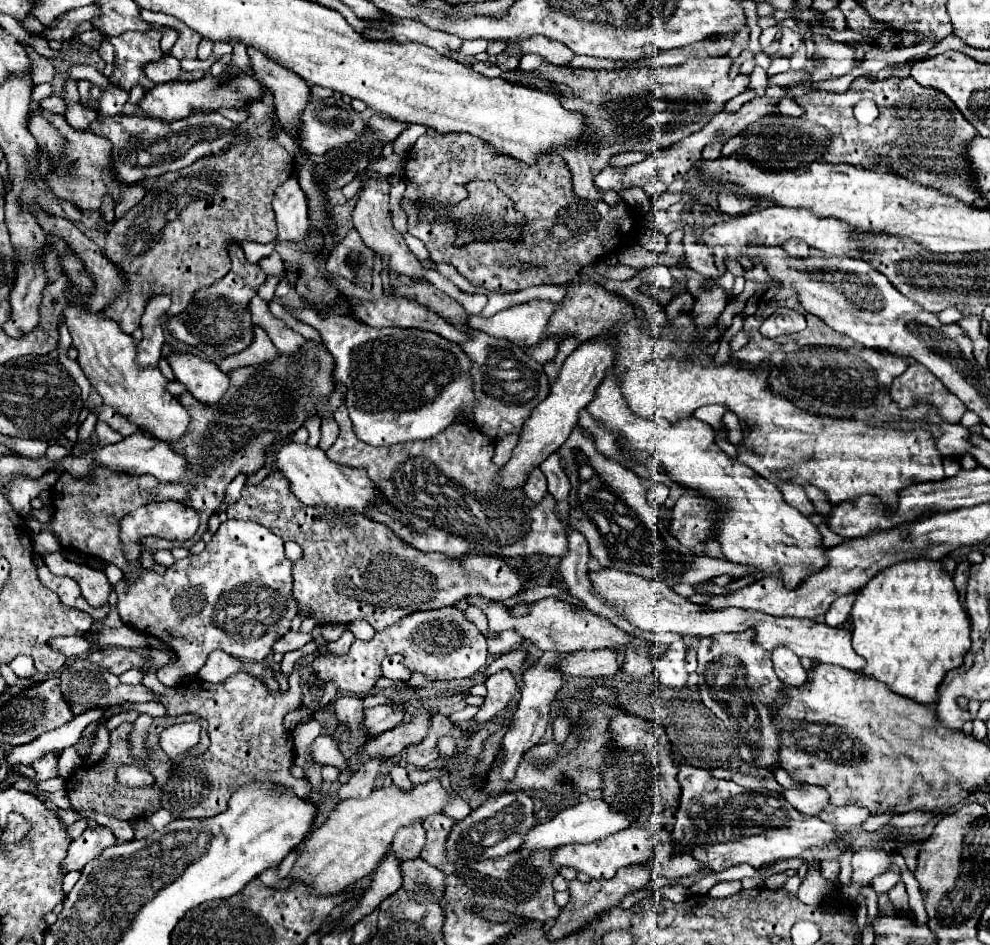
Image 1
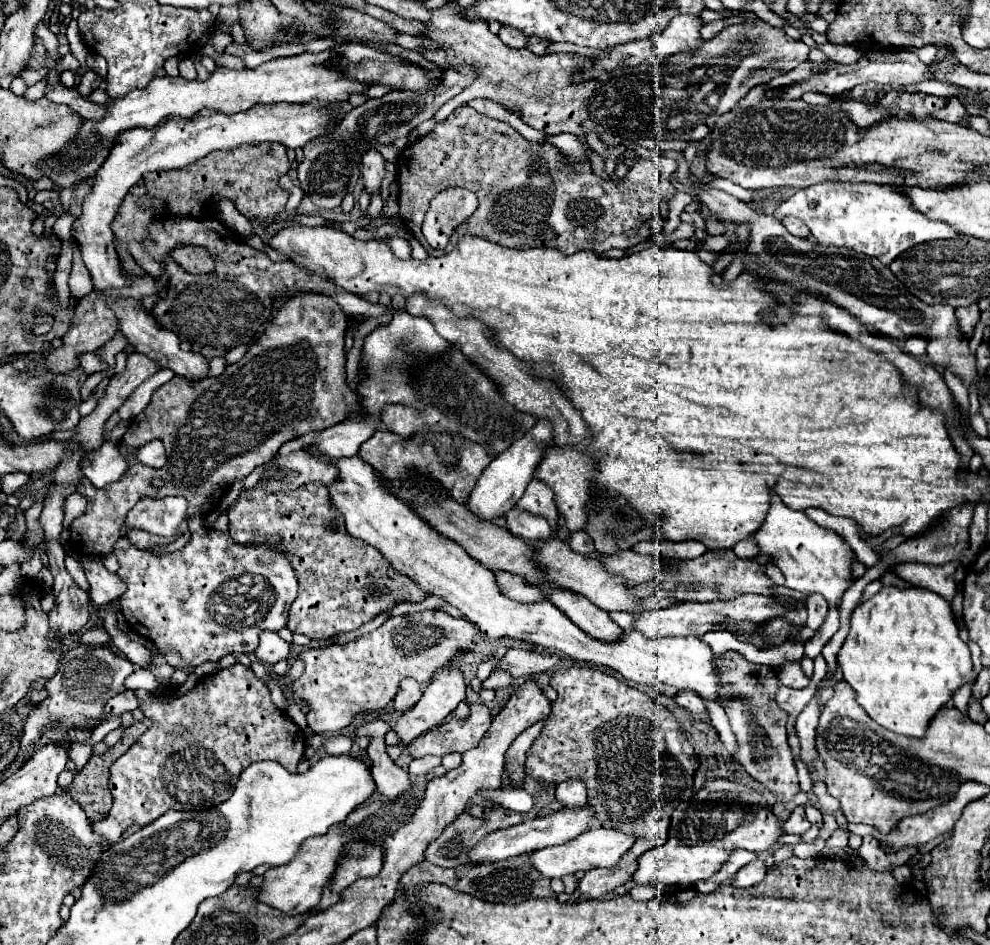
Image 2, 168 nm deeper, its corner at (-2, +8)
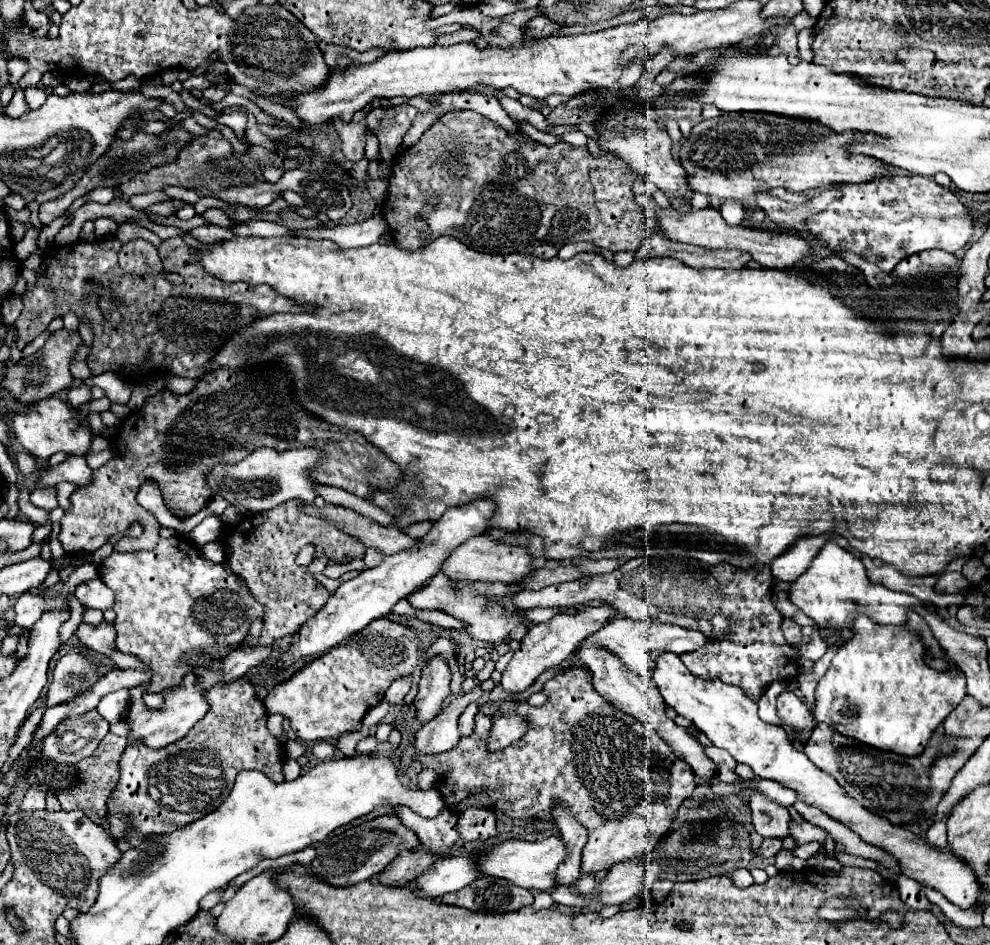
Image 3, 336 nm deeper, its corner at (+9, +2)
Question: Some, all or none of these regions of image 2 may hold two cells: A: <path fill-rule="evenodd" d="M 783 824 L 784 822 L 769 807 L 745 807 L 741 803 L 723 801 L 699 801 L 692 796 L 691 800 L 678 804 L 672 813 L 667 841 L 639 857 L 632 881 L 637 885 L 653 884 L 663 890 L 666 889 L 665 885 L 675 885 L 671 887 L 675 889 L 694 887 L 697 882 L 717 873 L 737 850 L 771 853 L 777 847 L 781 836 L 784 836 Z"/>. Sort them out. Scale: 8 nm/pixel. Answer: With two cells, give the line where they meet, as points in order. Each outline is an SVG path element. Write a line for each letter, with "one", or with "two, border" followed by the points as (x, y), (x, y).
A: one

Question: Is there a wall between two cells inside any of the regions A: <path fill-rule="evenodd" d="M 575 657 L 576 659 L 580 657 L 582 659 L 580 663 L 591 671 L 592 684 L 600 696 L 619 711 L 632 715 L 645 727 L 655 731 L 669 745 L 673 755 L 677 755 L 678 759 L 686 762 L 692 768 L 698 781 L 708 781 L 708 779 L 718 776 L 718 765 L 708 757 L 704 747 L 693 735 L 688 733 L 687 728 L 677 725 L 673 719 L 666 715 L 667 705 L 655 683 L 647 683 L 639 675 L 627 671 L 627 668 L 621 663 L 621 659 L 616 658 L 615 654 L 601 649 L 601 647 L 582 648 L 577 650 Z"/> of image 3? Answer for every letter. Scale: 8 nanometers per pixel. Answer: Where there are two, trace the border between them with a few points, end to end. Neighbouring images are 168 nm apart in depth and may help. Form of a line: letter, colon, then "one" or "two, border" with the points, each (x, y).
A: one

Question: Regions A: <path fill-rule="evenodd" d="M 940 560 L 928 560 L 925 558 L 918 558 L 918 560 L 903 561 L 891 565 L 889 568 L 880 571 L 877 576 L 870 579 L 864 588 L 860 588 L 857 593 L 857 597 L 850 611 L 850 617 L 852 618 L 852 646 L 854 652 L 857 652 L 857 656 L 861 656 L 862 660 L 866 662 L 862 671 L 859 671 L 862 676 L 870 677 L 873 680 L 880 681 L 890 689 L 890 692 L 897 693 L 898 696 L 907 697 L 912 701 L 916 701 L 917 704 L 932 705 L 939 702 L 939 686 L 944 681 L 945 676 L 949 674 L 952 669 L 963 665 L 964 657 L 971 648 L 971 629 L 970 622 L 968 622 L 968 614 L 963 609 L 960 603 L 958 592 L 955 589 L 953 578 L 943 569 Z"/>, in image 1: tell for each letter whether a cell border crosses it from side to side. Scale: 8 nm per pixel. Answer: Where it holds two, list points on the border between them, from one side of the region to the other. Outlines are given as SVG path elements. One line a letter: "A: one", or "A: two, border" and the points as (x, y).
A: one

